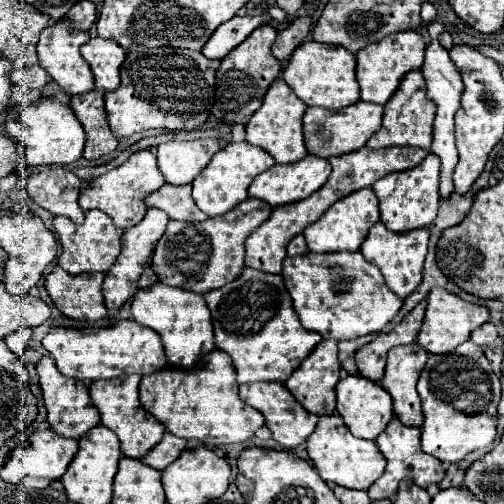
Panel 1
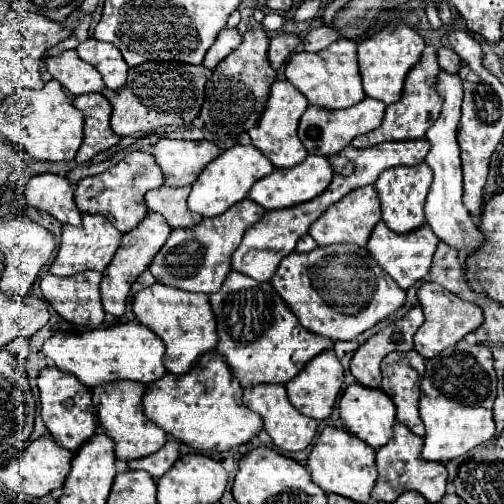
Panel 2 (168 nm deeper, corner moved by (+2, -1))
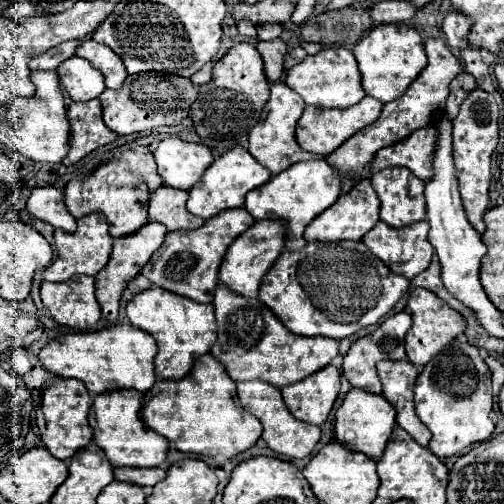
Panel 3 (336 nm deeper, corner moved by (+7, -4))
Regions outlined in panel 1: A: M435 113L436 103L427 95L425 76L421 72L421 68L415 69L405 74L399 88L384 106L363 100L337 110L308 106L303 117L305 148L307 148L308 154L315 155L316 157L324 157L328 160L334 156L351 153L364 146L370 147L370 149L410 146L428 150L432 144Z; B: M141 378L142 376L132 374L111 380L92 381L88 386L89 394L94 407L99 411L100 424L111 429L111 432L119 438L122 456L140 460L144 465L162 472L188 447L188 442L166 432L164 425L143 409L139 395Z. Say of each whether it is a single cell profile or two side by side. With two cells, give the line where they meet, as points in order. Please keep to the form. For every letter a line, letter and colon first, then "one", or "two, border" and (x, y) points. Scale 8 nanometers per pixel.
A: two, border (384, 106), (380, 126), (364, 143), (365, 145)
B: two, border (165, 431), (161, 440), (140, 460)

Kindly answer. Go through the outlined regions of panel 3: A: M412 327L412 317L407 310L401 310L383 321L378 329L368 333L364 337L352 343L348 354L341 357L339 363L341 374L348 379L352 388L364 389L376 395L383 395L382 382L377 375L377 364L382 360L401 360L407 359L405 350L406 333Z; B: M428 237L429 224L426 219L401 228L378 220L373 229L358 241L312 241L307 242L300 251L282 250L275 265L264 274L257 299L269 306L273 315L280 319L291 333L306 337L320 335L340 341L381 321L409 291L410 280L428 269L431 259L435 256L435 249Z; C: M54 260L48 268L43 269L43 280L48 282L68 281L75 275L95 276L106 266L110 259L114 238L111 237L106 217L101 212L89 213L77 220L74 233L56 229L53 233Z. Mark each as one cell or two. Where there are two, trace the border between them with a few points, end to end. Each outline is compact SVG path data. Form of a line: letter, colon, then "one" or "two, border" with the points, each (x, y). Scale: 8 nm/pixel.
A: one
B: two, border (361, 239), (361, 242), (393, 272), (405, 276), (409, 280)
C: one

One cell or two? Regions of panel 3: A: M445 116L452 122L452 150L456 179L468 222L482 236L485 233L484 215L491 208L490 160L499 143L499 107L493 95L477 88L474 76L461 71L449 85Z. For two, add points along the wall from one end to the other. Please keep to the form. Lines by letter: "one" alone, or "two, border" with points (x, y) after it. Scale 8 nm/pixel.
A: two, border (476, 87), (459, 105), (457, 115), (453, 121)

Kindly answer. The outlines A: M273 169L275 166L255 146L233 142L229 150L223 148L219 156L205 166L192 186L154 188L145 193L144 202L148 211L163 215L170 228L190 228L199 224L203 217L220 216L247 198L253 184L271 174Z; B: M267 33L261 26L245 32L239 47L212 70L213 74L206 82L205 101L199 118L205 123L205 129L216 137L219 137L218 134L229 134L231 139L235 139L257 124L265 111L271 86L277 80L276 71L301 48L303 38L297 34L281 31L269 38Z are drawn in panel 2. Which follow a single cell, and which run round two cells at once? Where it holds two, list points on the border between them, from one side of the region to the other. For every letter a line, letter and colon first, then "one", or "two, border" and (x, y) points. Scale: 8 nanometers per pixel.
A: two, border (192, 186), (187, 196), (187, 206), (203, 216)
B: two, border (270, 38), (267, 58), (269, 65), (275, 71)

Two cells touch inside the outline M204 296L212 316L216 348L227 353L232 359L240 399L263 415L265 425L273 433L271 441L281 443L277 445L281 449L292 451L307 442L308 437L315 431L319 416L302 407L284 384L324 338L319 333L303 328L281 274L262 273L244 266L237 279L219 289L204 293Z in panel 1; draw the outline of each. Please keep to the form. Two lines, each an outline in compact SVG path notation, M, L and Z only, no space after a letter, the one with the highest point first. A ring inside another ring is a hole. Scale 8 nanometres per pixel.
M244 266L237 279L204 293L204 296L212 316L216 348L231 357L238 384L273 381L285 384L295 369L302 365L303 360L324 339L319 333L303 328L281 274L262 273Z
M251 382L246 384L239 384L240 399L257 409L263 415L265 425L272 431L273 443L281 443L277 445L281 449L292 451L303 442L307 442L308 437L315 431L316 425L319 421L319 416L309 413L307 409L296 401L292 393L281 382Z

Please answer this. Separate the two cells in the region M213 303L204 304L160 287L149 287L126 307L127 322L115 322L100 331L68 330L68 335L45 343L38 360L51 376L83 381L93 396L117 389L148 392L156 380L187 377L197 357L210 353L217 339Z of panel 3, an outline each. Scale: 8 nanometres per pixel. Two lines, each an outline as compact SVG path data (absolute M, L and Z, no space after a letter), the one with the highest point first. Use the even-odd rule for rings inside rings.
M156 286L142 291L127 303L128 322L149 333L158 345L154 366L159 380L187 377L197 357L210 353L218 335L214 310L213 303L197 303Z
M115 322L100 331L79 332L68 330L68 335L45 343L38 353L38 360L51 376L83 381L85 388L93 396L117 389L137 389L148 392L156 380L154 357L158 345L149 333L134 327L130 322Z

